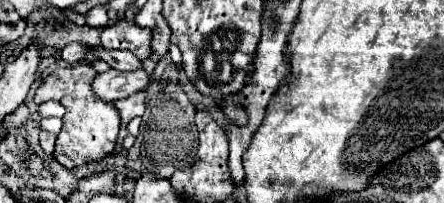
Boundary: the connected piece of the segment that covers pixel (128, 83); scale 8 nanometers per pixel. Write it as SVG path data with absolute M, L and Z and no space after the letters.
M107 69L105 73L101 73L93 79L95 97L101 101L107 101L107 103L125 99L127 95L131 95L135 91L143 91L143 87L151 87L151 77L143 69L131 71L131 73Z

